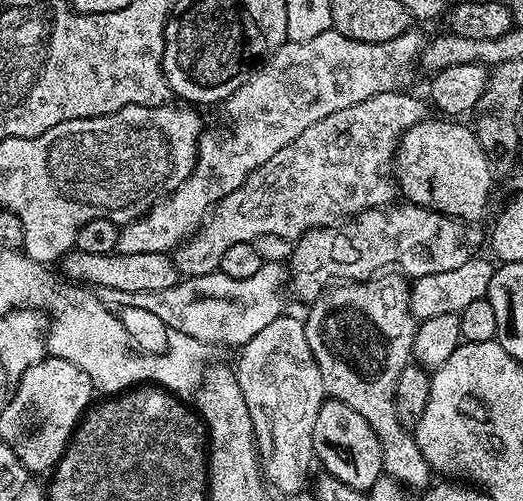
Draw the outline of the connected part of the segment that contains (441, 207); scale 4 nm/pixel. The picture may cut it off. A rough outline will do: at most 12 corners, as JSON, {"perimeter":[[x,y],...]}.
{"perimeter":[[427,118],[398,142],[407,201],[478,222],[496,177],[473,127]]}

